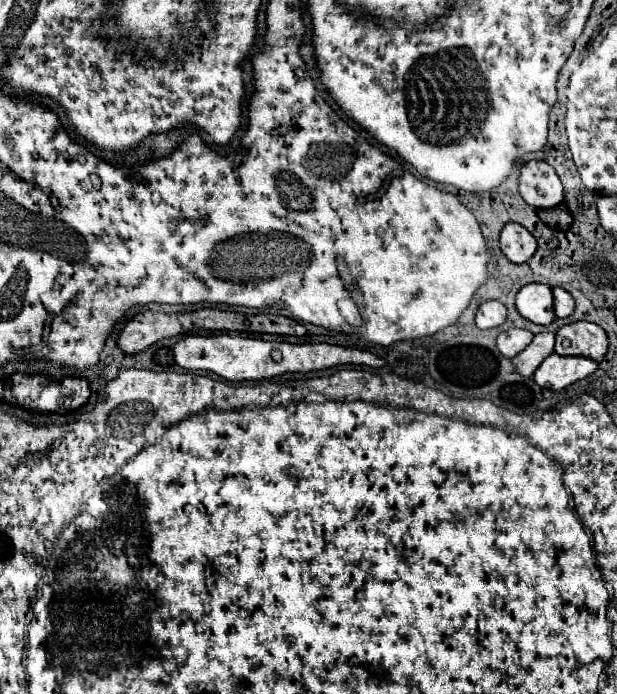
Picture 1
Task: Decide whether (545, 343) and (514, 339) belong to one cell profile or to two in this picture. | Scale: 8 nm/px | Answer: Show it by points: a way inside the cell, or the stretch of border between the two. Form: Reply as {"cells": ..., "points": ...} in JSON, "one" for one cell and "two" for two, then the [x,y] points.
{"cells":"two","points":[[512,359],[531,344],[534,335]]}

